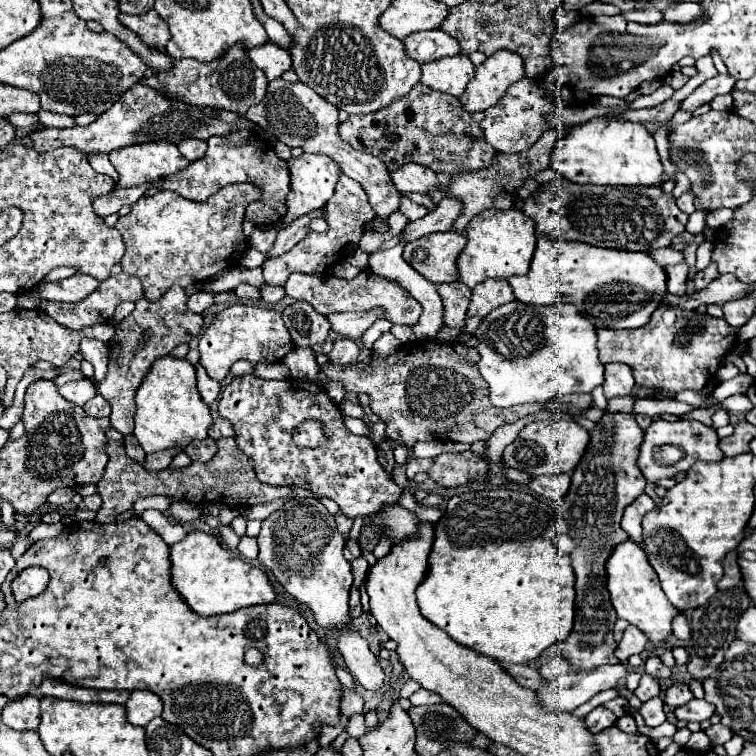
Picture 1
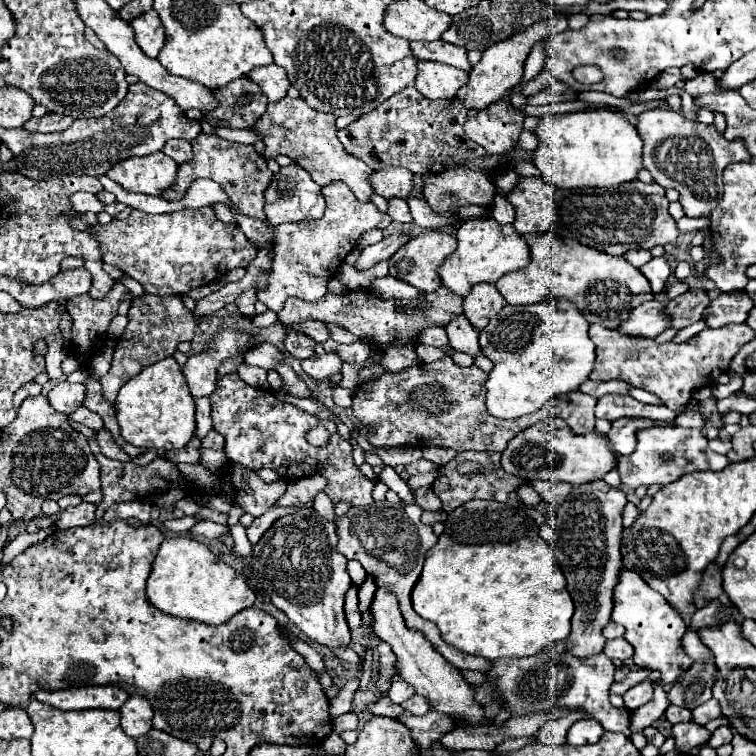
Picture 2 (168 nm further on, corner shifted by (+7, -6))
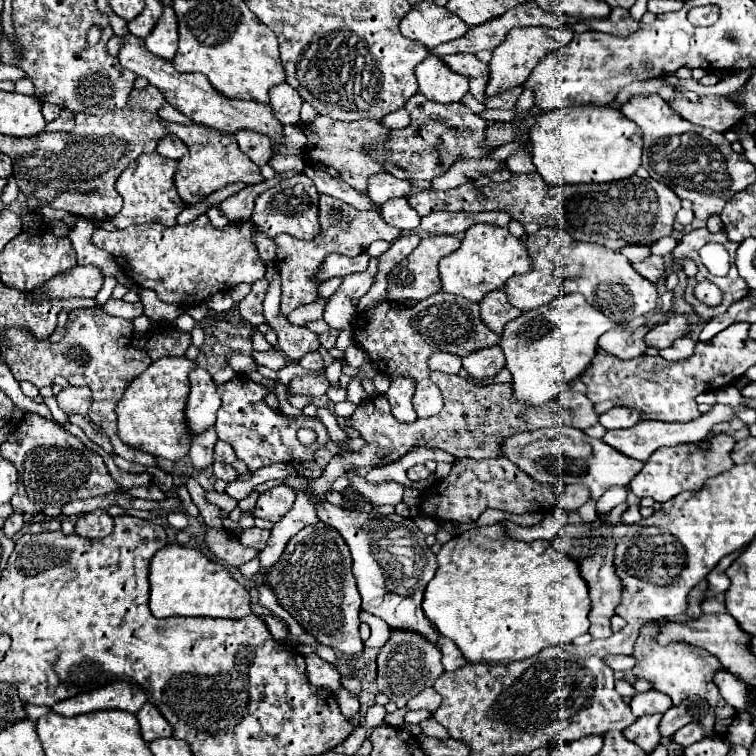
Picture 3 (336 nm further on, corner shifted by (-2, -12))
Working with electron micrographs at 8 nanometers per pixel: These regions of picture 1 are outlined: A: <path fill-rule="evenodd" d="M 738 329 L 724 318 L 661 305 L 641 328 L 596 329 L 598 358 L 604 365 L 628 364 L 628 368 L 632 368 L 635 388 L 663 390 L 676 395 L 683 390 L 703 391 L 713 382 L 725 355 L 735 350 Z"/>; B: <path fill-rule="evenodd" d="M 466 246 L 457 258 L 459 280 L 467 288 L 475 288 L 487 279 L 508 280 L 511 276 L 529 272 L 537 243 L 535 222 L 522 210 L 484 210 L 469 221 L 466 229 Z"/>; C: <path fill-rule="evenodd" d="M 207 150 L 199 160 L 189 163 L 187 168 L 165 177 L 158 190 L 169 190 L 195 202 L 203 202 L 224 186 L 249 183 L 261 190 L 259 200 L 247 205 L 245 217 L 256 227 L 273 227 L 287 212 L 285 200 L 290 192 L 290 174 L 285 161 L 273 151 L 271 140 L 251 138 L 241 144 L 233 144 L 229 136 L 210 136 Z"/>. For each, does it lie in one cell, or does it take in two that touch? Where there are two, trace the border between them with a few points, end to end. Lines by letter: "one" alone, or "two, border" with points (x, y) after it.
A: one
B: one
C: one

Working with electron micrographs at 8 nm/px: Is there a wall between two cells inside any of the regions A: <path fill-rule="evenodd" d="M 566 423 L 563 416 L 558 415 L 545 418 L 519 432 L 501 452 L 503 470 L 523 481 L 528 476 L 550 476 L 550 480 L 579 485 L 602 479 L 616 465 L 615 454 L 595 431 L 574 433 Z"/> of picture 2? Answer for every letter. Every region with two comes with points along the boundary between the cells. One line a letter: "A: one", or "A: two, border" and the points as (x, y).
A: one

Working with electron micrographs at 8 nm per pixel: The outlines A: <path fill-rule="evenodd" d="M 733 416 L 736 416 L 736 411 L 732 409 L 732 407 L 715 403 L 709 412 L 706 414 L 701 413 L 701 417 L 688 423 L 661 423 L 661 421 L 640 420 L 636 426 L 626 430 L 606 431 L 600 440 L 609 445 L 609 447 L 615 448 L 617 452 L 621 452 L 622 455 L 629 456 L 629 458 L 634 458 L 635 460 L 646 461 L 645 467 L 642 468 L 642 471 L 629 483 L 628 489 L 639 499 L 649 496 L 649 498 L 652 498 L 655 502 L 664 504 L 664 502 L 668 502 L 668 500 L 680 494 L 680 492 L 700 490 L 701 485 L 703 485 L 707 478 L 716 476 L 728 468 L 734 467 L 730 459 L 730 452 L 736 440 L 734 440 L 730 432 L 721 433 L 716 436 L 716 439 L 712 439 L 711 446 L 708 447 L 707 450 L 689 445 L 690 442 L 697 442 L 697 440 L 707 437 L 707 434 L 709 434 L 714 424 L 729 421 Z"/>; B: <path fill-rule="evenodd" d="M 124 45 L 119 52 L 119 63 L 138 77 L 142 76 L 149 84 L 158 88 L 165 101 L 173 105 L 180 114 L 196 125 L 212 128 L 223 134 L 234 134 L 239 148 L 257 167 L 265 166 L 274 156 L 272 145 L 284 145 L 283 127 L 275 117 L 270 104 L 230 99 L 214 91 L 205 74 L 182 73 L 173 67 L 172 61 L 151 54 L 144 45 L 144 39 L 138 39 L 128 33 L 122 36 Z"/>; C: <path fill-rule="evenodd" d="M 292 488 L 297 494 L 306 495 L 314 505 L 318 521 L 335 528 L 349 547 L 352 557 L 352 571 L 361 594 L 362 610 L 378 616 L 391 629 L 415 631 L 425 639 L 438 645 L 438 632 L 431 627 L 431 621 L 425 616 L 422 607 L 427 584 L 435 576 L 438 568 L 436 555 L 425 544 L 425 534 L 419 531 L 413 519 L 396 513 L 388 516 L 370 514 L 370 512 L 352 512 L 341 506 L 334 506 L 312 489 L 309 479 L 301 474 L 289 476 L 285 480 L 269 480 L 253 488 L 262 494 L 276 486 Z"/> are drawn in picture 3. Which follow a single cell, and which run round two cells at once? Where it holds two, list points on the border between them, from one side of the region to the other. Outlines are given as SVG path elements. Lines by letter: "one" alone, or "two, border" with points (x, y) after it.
A: two, border (688, 444), (686, 442), (659, 447), (645, 460)
B: two, border (233, 133), (237, 130), (257, 131), (264, 134), (272, 144)
C: one

